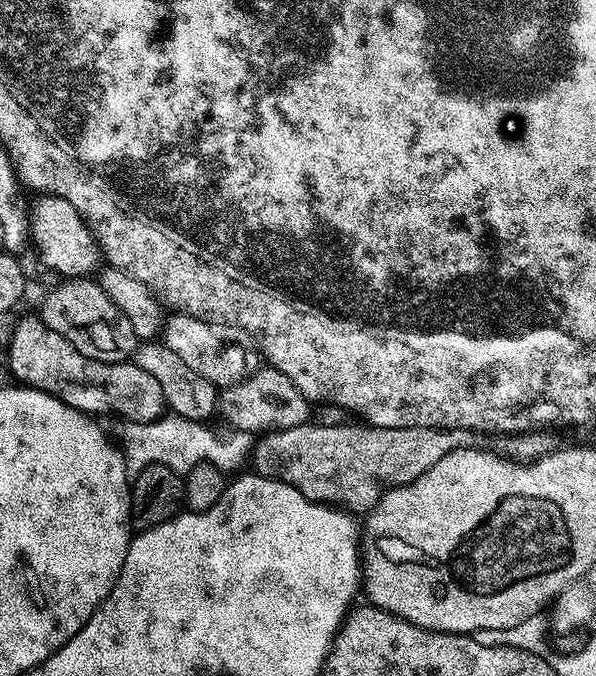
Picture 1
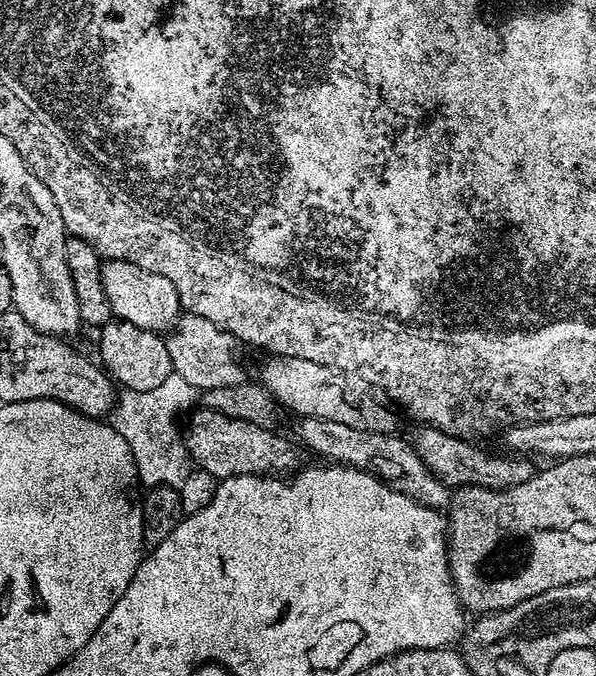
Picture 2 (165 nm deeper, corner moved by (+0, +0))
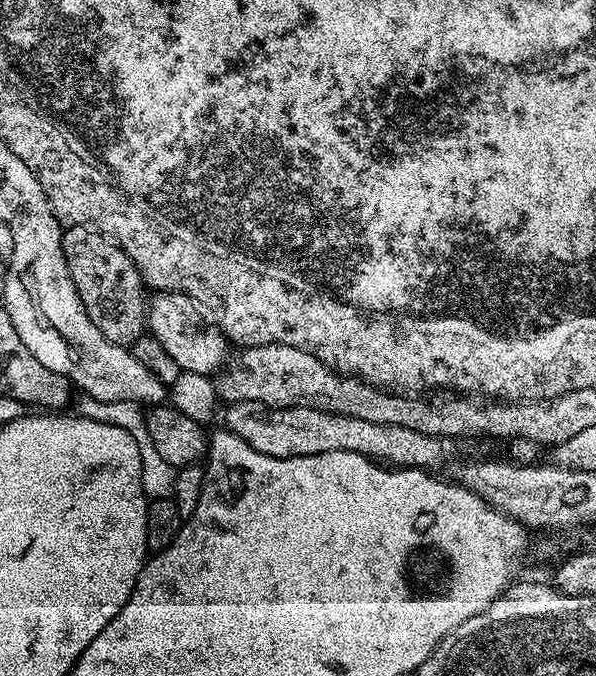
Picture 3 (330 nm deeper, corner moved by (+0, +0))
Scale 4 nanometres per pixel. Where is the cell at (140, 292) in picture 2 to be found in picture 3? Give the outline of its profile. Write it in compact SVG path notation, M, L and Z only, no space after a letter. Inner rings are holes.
M161 291L153 296L156 297L153 300L151 297L146 304L146 328L154 339L162 342L162 350L166 350L166 354L170 354L170 358L174 358L176 365L185 372L197 372L203 376L215 373L225 363L224 351L230 348L224 333L215 326L207 328L204 325L205 313L189 296Z

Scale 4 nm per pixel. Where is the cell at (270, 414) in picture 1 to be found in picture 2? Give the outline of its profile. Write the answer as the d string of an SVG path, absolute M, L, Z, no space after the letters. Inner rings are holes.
M302 416L295 421L296 436L305 449L325 456L325 461L336 466L357 468L359 472L375 473L381 480L393 485L403 496L409 496L414 502L428 508L444 510L450 504L450 489L443 484L424 464L422 458L411 443L406 443L398 434L374 434L370 430L354 430L354 426L345 426L343 422L329 422L327 418Z

